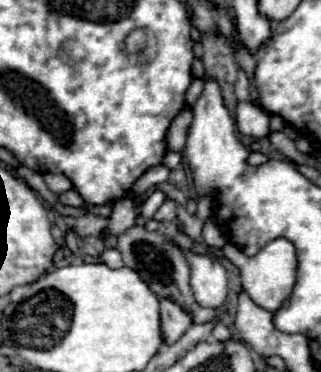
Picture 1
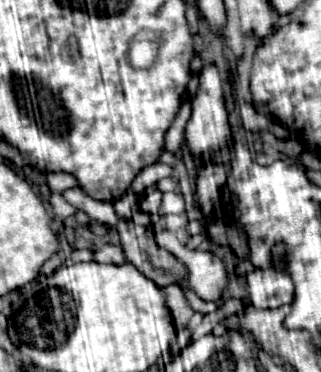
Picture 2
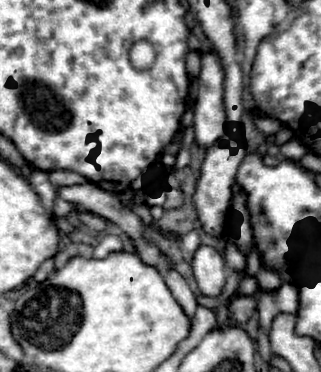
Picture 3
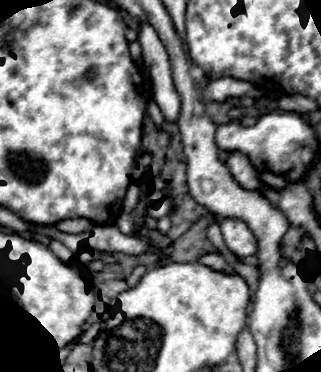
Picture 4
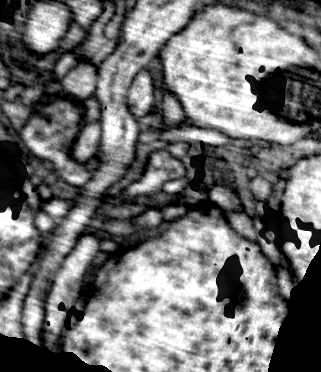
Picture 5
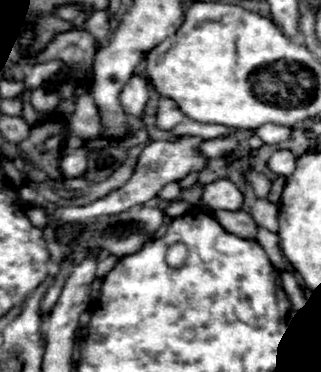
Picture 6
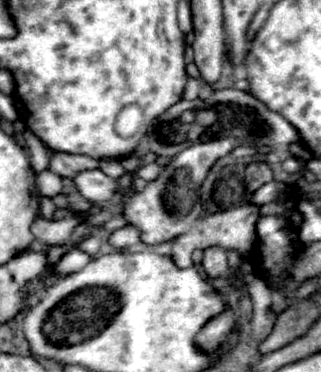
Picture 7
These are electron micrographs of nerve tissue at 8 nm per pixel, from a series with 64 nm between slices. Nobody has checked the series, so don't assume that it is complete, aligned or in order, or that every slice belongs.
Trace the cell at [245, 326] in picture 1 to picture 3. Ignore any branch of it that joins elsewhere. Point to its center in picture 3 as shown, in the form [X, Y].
[299, 352]

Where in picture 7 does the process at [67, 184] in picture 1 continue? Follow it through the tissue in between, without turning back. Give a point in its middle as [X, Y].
[64, 164]

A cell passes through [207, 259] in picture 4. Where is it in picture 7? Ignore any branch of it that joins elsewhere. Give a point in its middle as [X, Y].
[236, 230]

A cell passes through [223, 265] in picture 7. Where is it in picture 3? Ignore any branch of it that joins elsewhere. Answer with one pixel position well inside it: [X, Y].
[210, 275]

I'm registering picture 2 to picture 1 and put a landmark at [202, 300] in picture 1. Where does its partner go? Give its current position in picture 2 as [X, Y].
[202, 300]

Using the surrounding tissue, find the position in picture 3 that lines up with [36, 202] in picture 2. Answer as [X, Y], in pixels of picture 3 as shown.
[35, 202]

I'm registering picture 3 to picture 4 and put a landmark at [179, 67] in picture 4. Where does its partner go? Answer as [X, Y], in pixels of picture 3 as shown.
[232, 91]

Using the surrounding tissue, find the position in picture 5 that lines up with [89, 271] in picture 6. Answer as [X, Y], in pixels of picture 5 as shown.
[80, 265]

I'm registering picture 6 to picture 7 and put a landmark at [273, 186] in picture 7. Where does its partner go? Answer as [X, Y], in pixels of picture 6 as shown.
[52, 155]

